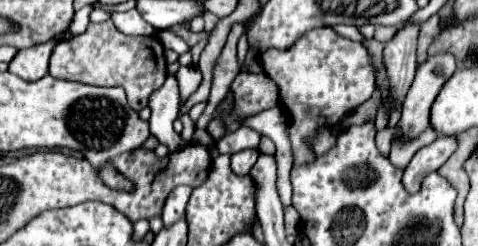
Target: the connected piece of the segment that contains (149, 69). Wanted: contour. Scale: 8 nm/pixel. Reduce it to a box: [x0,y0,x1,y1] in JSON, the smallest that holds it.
[50,21,166,111]

